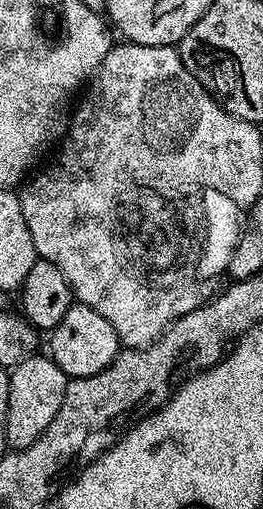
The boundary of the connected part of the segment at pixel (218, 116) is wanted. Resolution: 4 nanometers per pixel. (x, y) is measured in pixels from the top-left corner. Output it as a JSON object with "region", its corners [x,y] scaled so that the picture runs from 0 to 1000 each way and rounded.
{"region":[[[426,86],[384,132],[361,149],[342,153],[338,173],[327,177],[331,193],[316,200],[304,196],[281,208],[262,251],[221,287],[228,293],[209,318],[183,332],[156,334],[152,330],[68,373],[68,381],[80,422],[95,422],[95,446],[110,446],[110,462],[125,462],[125,485],[137,499],[160,511],[202,517],[202,525],[217,525],[217,532],[247,540],[270,566],[274,585],[297,597],[354,603],[369,619],[388,619],[422,637],[430,650],[445,650],[456,680],[490,686],[555,686],[559,680],[605,668],[620,652],[669,627],[719,619],[791,585],[795,574],[787,576],[779,568],[783,554],[749,532],[776,468],[776,432],[757,409],[757,393],[776,373],[817,363],[817,246],[848,246],[848,253],[863,253],[863,269],[939,269],[939,238],[924,238],[913,230],[882,230],[848,212],[810,185],[730,147],[719,132],[703,132],[665,88],[464,86]]]}

